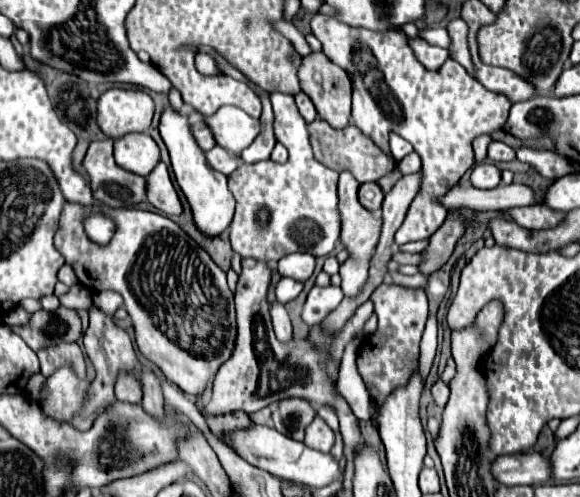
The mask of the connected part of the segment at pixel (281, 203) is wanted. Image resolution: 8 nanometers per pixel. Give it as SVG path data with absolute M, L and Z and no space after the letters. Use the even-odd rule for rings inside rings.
M273 92L271 104L275 112L275 136L277 140L289 148L289 160L285 164L277 164L271 160L255 162L255 164L241 164L231 176L229 176L229 190L237 200L235 218L231 222L231 246L233 250L243 258L255 258L259 262L277 262L279 258L293 254L293 252L307 252L317 256L327 256L335 242L339 240L339 210L337 210L337 178L339 174L323 164L319 164L313 156L311 144L309 144L309 132L307 122L299 114L295 100L291 94ZM267 210L269 220L261 222L259 212Z

